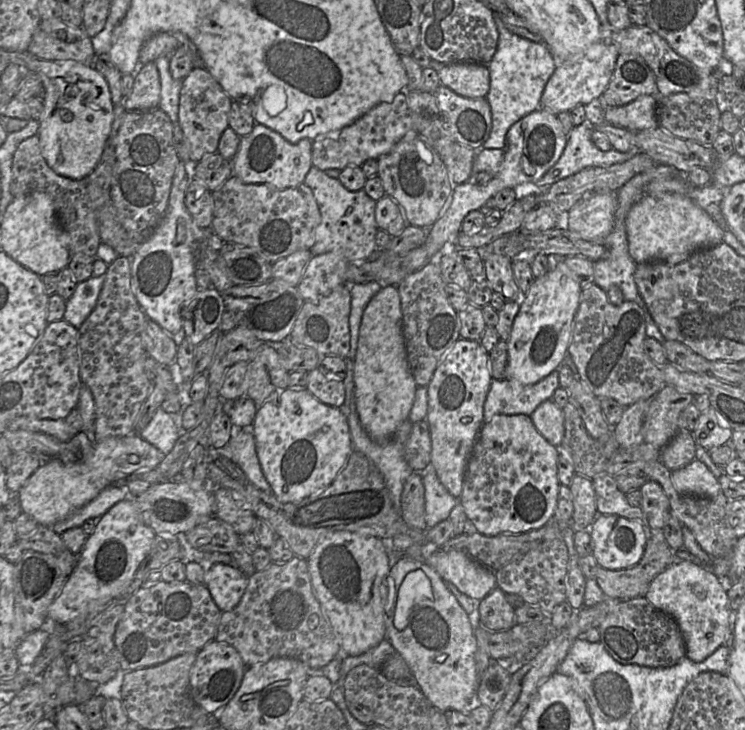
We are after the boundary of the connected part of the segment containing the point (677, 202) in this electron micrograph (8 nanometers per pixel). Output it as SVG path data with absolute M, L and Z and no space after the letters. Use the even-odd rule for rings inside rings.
M679 193L644 195L628 212L625 227L629 254L636 264L660 261L676 265L698 250L723 242L717 223L693 200Z

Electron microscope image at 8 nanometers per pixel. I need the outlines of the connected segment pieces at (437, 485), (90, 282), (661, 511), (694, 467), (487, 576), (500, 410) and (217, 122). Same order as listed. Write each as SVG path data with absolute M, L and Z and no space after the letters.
M431 463L427 466L425 470L414 472L423 472L422 478L425 488L426 525L427 528L433 528L441 521L449 518L452 509L459 502L459 499L455 498L448 492L448 490L439 480L436 471Z
M105 274L77 283L74 293L66 300L63 320L79 330L95 308L104 281Z
M647 481L640 488L641 505L645 515L645 527L651 533L662 531L669 514L669 500L663 492L662 487L656 481Z
M697 459L672 471L671 481L675 490L681 494L714 497L720 492L718 480L705 464Z
M435 550L426 558L426 563L444 582L451 582L460 592L472 599L481 601L496 587L495 572L472 559L464 550Z
M558 369L531 385L522 384L517 380L492 378L484 403L484 423L489 422L495 415L531 416L541 403L552 398L558 387Z
M194 67L191 72L182 80L178 120L188 144L190 160L193 163L198 163L204 157L217 153L221 135L229 126L228 120L232 101L233 100L224 91L219 82L206 68Z

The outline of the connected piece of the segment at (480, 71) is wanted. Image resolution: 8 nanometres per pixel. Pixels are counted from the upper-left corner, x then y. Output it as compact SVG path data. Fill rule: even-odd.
M472 62L446 64L438 72L440 84L456 94L469 98L485 98L490 88L487 65Z

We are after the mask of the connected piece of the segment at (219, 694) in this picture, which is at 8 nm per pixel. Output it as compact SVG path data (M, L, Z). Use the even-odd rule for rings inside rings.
M217 640L209 642L198 651L190 669L190 688L194 701L210 714L225 707L239 689L246 668L234 647Z

